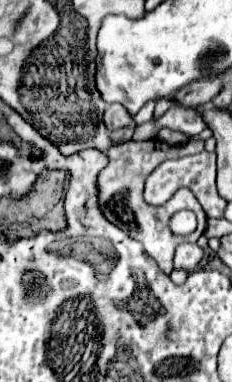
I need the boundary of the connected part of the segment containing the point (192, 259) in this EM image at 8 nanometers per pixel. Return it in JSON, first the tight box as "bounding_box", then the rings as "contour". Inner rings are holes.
{"bounding_box":[173,244,203,270],"contour":[[[181,244],[175,250],[175,258],[173,258],[173,268],[175,270],[195,270],[197,264],[203,258],[203,250],[197,244]]]}

